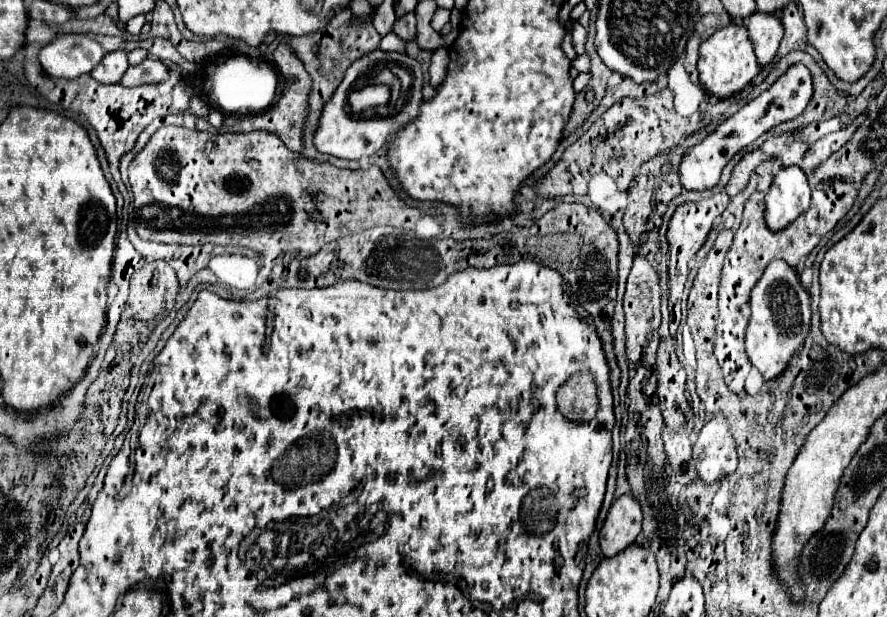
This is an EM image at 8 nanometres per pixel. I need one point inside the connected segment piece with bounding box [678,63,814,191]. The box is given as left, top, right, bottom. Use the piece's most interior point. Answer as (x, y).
(701, 165)

